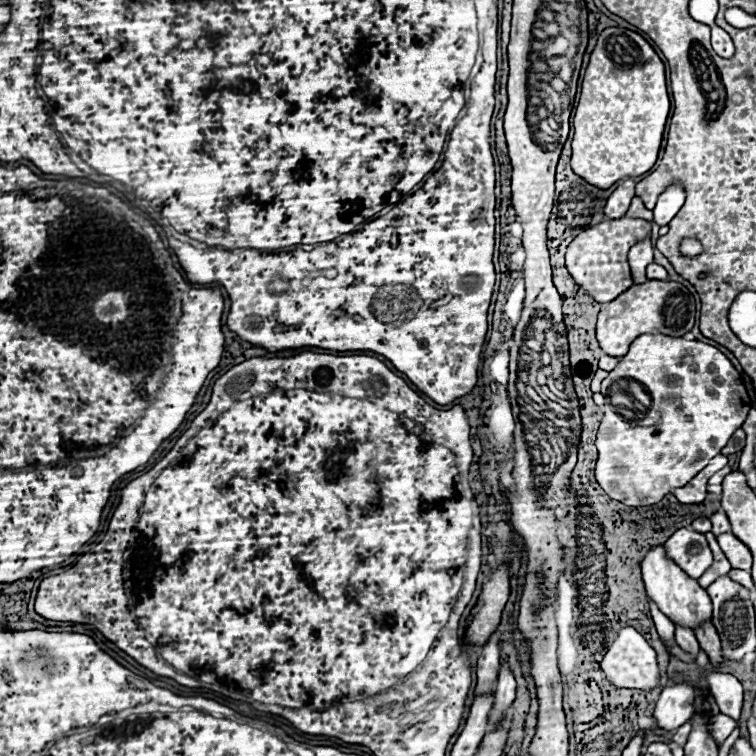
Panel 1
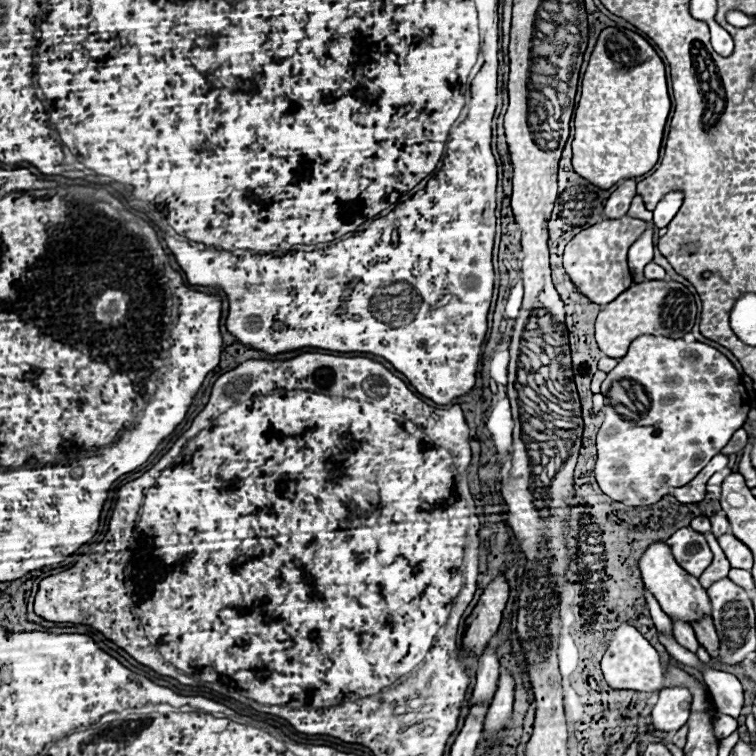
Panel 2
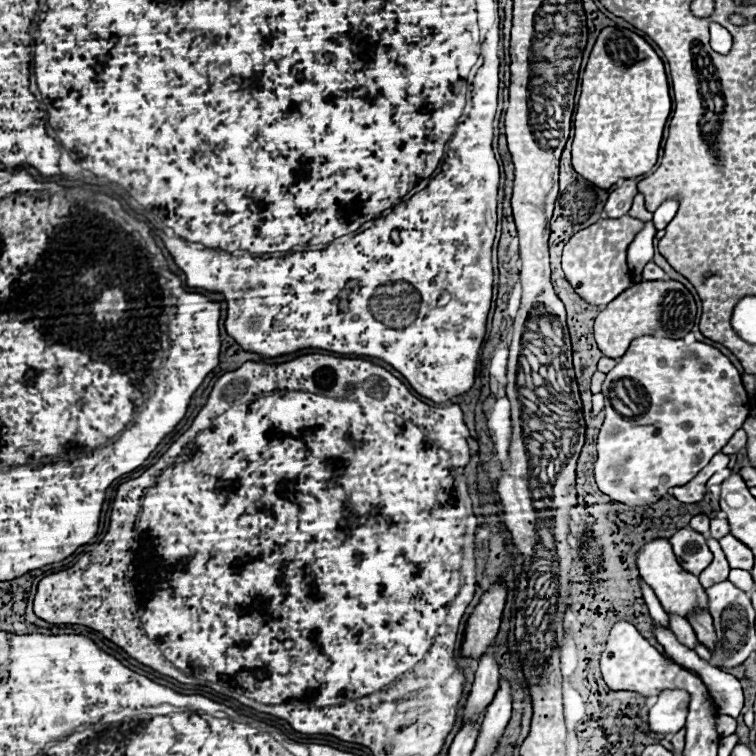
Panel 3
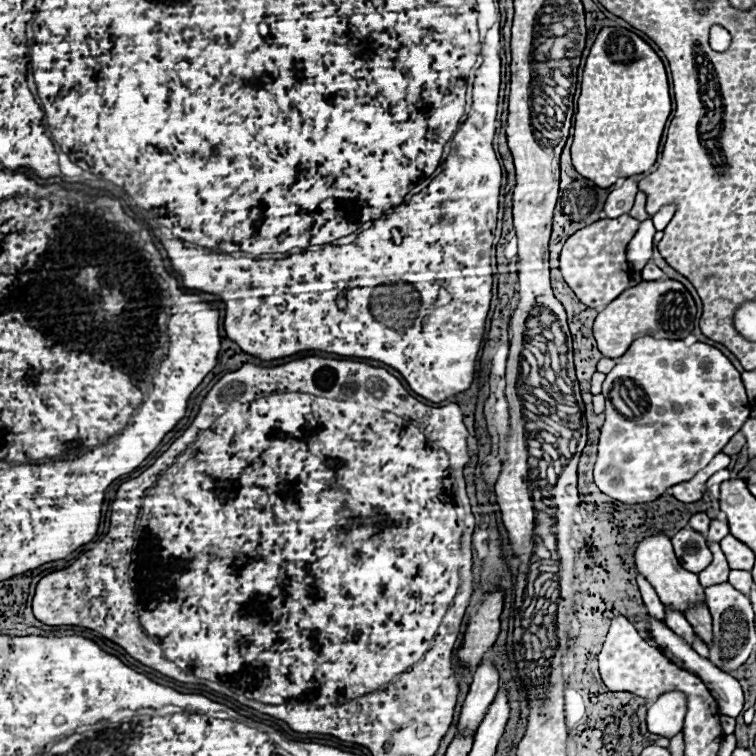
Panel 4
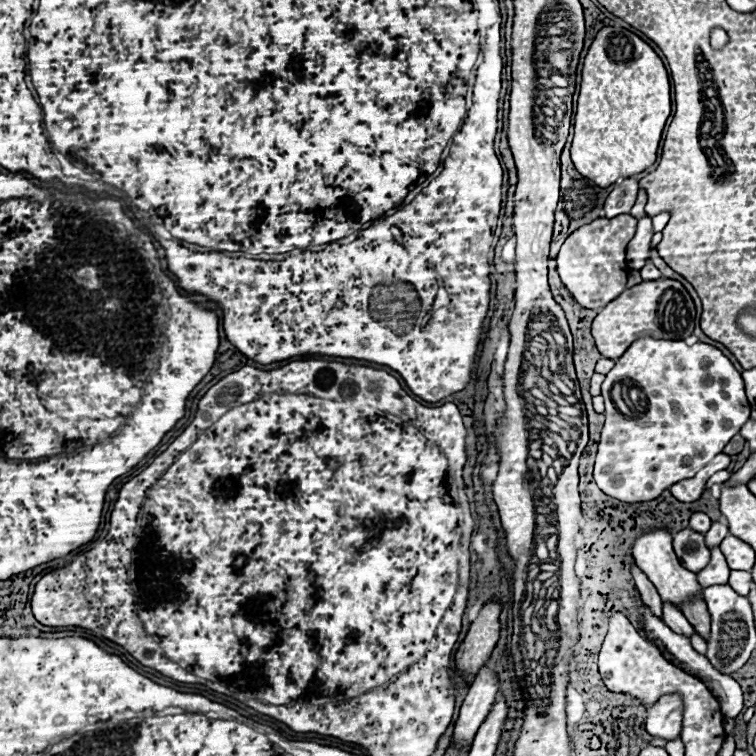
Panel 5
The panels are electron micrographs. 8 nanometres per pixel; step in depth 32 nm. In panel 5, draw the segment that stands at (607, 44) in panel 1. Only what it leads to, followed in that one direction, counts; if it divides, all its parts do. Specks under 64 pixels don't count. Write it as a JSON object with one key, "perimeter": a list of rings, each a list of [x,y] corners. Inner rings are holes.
{"perimeter":[[[606,26],[602,28],[582,64],[582,82],[578,94],[578,106],[574,114],[574,140],[572,140],[572,162],[576,170],[606,188],[618,178],[630,178],[656,162],[658,142],[670,116],[670,82],[666,68],[658,54],[636,34]]]}

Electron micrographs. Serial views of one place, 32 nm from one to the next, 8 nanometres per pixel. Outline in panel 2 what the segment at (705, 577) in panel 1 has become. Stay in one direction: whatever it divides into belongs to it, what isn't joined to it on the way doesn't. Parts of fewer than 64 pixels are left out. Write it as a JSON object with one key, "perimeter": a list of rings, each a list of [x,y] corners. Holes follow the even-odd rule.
{"perimeter":[[[708,534],[706,540],[708,540],[708,544],[710,544],[710,550],[714,552],[714,560],[712,560],[712,564],[700,574],[700,578],[698,578],[704,588],[708,588],[710,584],[714,584],[714,580],[722,580],[722,576],[728,576],[728,570],[730,570],[730,564],[728,564],[728,560],[726,560],[722,548],[718,546],[718,540],[716,540],[712,534]]]}

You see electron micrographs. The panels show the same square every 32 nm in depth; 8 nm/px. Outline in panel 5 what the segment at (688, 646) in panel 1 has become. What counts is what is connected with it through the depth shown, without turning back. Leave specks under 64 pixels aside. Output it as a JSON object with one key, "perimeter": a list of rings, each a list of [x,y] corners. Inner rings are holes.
{"perimeter":[[[664,602],[664,606],[662,606],[662,620],[666,622],[666,626],[670,626],[674,632],[680,632],[680,634],[684,634],[684,636],[692,636],[692,632],[694,632],[694,628],[692,628],[692,624],[682,616],[682,612],[674,606],[674,604],[670,604],[670,602]]]}

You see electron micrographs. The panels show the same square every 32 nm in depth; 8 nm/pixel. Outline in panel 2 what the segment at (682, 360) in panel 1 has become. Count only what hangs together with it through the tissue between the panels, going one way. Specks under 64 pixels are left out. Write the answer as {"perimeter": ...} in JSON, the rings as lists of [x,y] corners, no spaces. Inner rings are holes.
{"perimeter":[[[638,336],[626,356],[620,358],[618,366],[606,376],[602,382],[602,392],[606,394],[612,382],[630,378],[644,386],[650,408],[640,420],[624,420],[610,404],[604,406],[606,418],[598,432],[598,460],[596,460],[596,482],[604,494],[612,500],[622,502],[626,506],[650,506],[656,504],[662,496],[670,492],[670,488],[686,486],[710,460],[716,456],[732,438],[732,434],[742,428],[748,418],[750,402],[746,388],[742,384],[740,372],[732,366],[732,362],[716,348],[704,342],[684,342],[682,338],[666,338],[666,336]]]}

